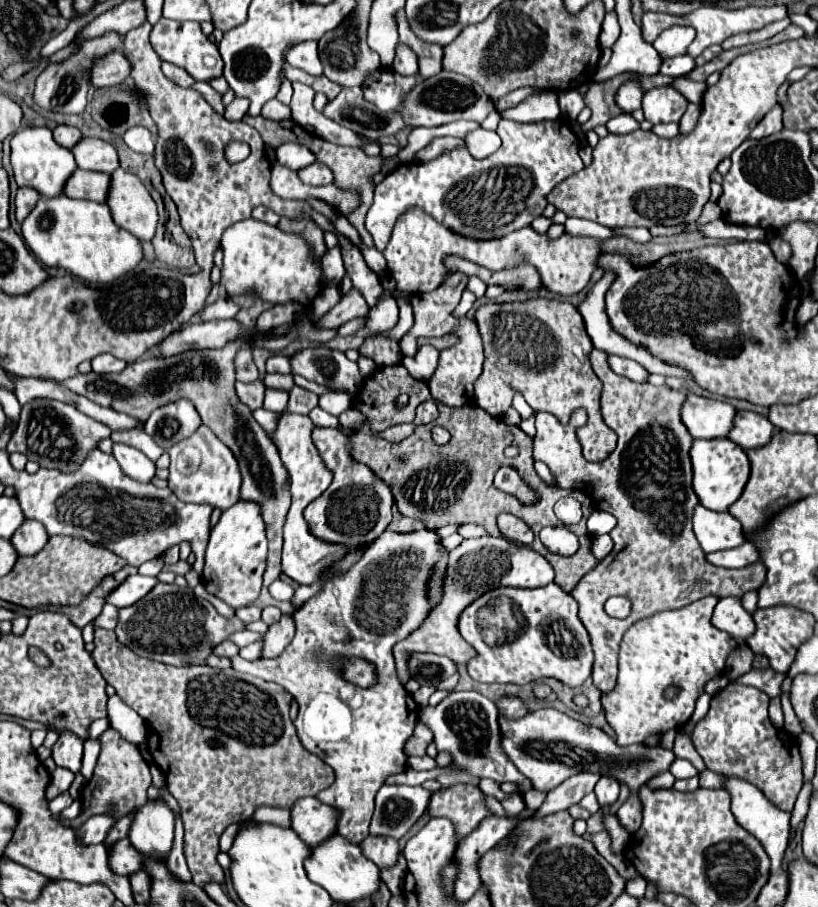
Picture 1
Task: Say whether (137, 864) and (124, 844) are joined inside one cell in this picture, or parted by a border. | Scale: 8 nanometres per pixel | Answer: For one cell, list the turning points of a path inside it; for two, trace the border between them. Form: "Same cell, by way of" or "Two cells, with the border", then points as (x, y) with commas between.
Same cell, by way of (126, 855)

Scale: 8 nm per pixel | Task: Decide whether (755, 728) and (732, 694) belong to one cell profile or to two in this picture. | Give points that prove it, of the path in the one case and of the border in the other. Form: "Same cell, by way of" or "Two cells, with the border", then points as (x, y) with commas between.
Same cell, by way of (751, 718), (743, 702)

